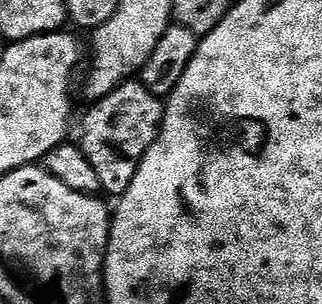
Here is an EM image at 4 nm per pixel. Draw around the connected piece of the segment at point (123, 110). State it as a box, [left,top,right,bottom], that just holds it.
[80,78,164,198]

